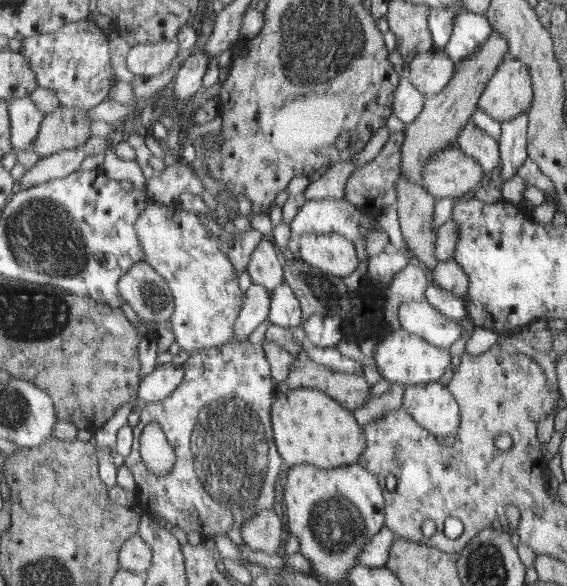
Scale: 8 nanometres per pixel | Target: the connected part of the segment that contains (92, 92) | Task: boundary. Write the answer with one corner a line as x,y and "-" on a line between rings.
92,19
66,24
53,34
36,34
22,41
20,53
30,61
40,87
52,88
64,107
92,109
109,98
116,82
110,57
110,37

